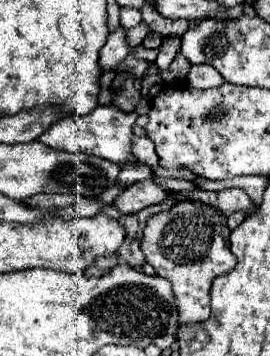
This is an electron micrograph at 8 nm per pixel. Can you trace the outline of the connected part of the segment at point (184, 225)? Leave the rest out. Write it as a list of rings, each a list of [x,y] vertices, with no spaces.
[[[178,202],[172,210],[156,214],[156,218],[148,222],[142,252],[146,262],[156,268],[156,274],[172,282],[182,324],[208,320],[212,280],[228,274],[236,266],[236,256],[230,250],[228,238],[230,228],[226,226],[226,216],[202,202]]]

